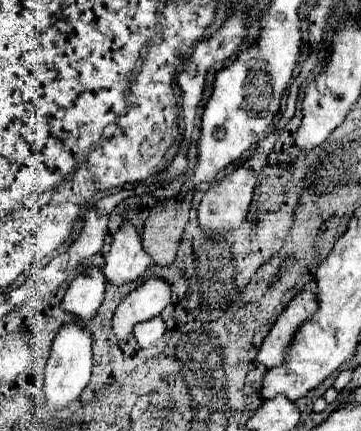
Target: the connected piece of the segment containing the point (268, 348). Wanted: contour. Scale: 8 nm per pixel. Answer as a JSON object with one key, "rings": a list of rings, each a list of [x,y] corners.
{"rings":[[[312,281],[308,285],[304,285],[302,291],[280,313],[280,317],[276,319],[270,333],[264,337],[264,341],[258,349],[258,357],[256,357],[262,365],[276,367],[276,365],[284,363],[284,353],[286,353],[284,347],[288,347],[288,343],[292,341],[298,327],[306,319],[310,319],[312,313],[316,313],[316,299],[314,299],[312,289],[316,289]]]}

